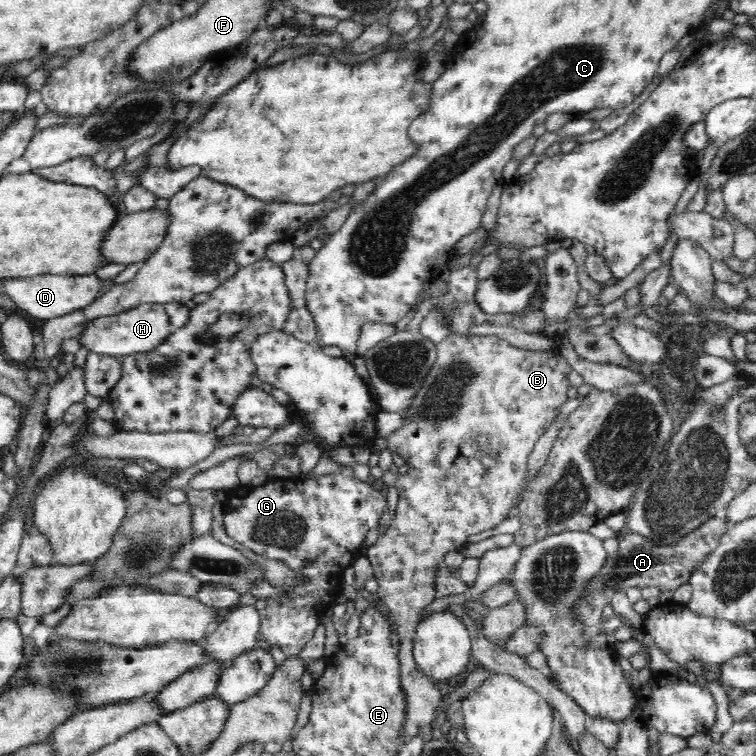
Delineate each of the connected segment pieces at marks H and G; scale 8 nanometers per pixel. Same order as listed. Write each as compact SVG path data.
M154 303L140 305L128 312L93 321L86 326L82 336L76 340L82 348L87 348L89 351L118 356L150 352L150 350L158 348L172 333L172 322L165 306Z
M342 465L340 472L316 476L313 479L269 478L261 486L240 484L230 490L222 502L225 531L233 540L260 556L287 563L288 568L302 578L302 582L294 588L283 590L283 599L262 598L254 605L260 619L261 638L272 645L277 644L286 655L298 655L301 652L312 639L320 624L320 618L331 607L330 604L339 601L337 588L342 581L342 571L360 554L360 546L364 544L368 532L378 529L382 513L386 509L386 497L366 481L358 479L354 472L354 467Z

